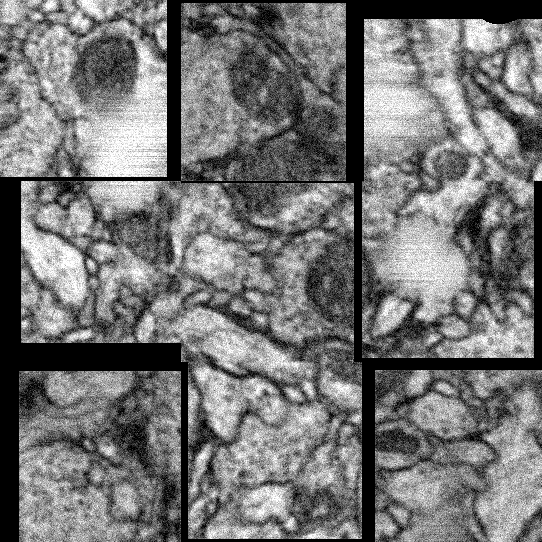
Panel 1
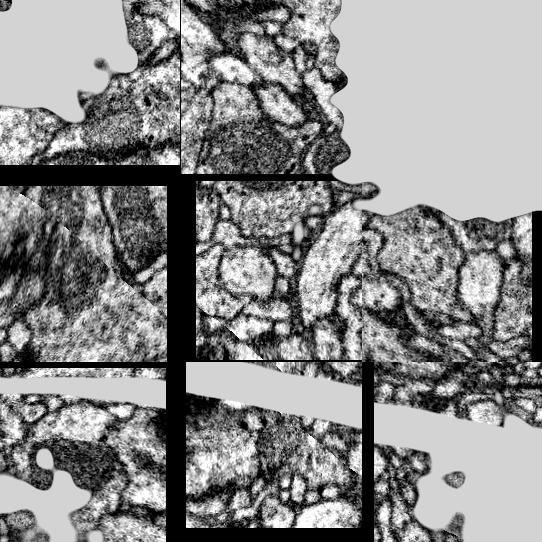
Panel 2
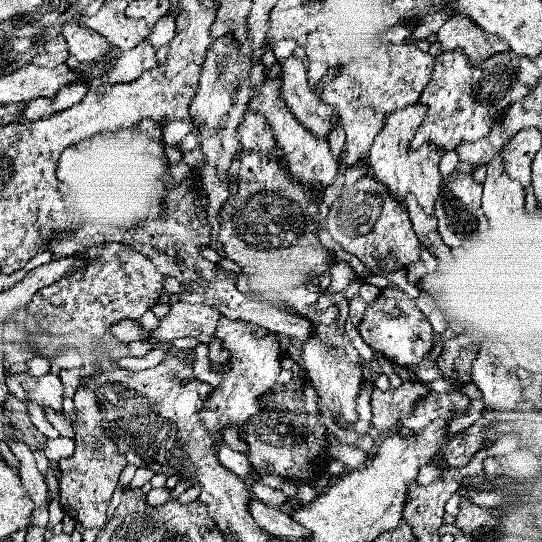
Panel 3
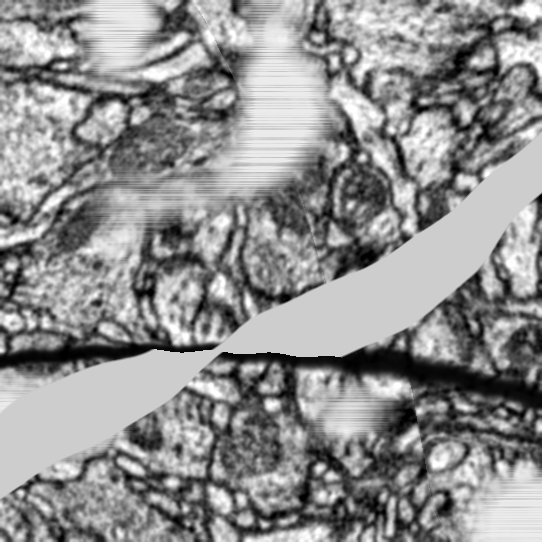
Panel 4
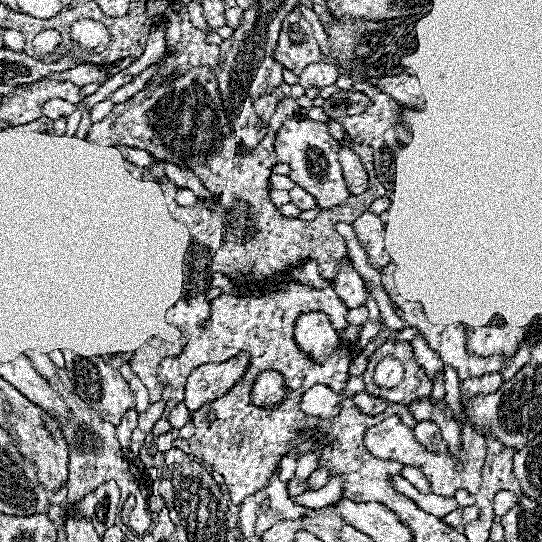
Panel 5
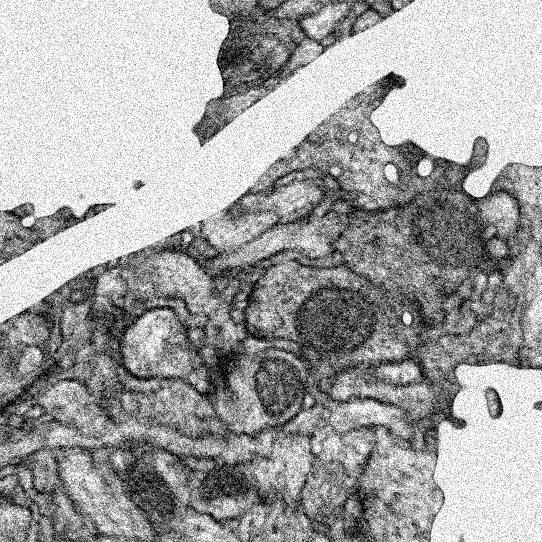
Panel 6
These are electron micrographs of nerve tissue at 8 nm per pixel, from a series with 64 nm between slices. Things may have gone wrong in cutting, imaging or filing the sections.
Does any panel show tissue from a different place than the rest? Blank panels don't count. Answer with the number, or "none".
5

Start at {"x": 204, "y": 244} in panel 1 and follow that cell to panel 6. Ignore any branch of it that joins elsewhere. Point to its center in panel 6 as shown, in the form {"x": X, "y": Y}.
{"x": 228, "y": 234}

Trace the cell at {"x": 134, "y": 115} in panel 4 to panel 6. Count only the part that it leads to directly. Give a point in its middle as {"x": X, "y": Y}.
{"x": 497, "y": 248}

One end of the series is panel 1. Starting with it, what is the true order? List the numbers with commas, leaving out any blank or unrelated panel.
1, 2, 4, 6, 3

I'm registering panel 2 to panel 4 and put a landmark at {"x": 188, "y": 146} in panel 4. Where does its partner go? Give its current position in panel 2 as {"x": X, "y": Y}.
{"x": 145, "y": 123}

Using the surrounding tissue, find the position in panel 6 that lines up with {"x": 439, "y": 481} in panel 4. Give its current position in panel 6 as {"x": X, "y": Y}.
{"x": 7, "y": 346}

